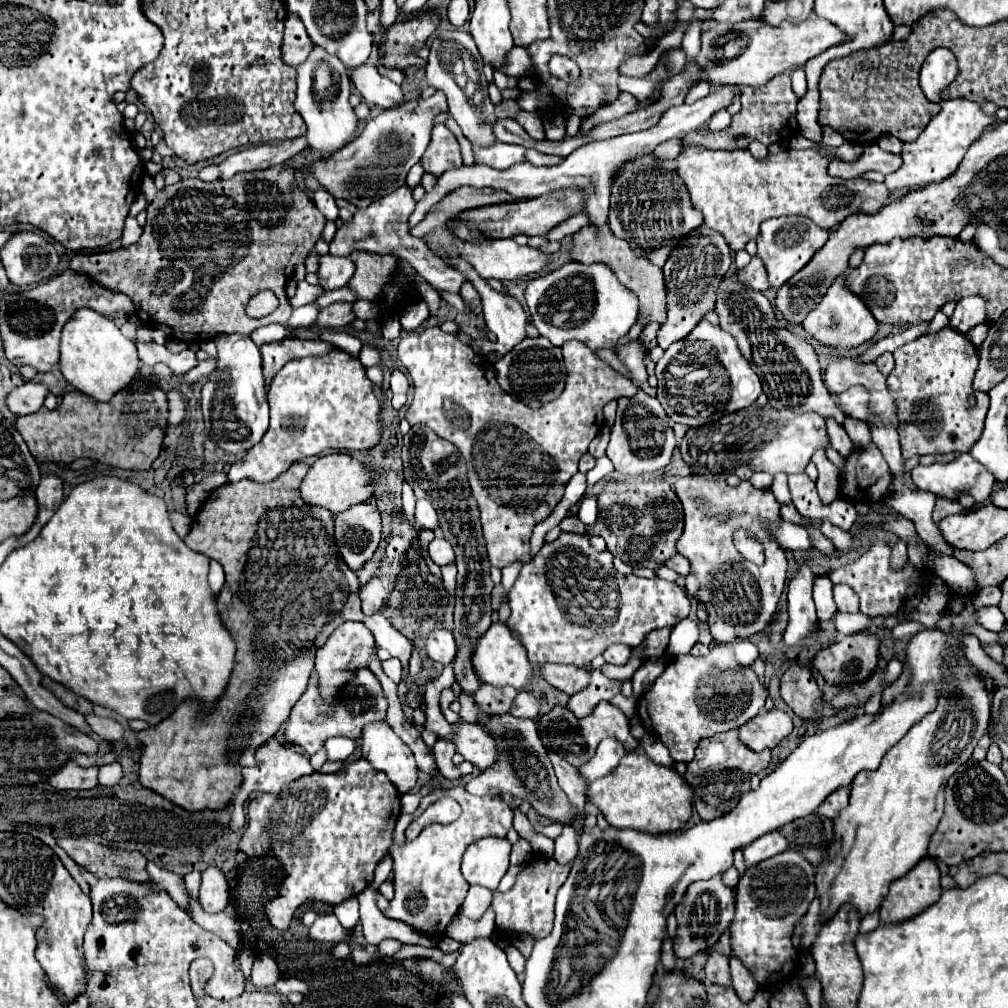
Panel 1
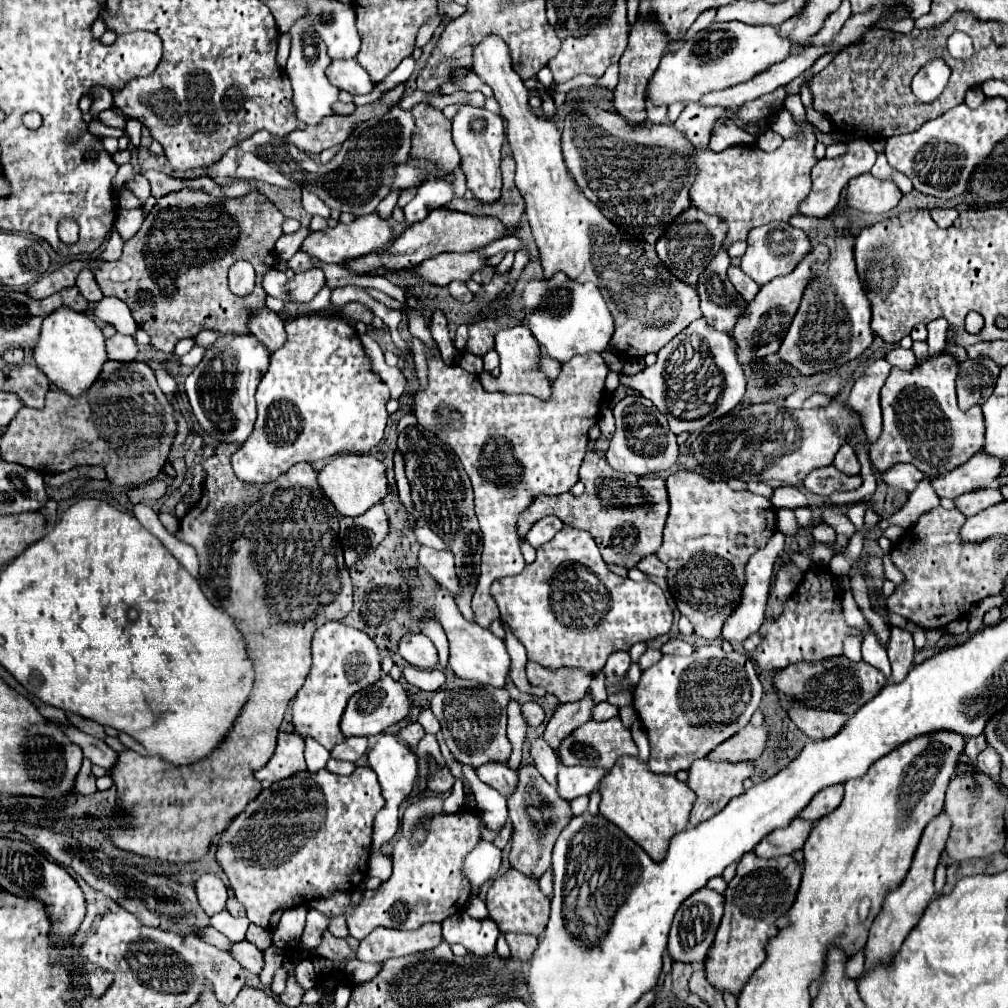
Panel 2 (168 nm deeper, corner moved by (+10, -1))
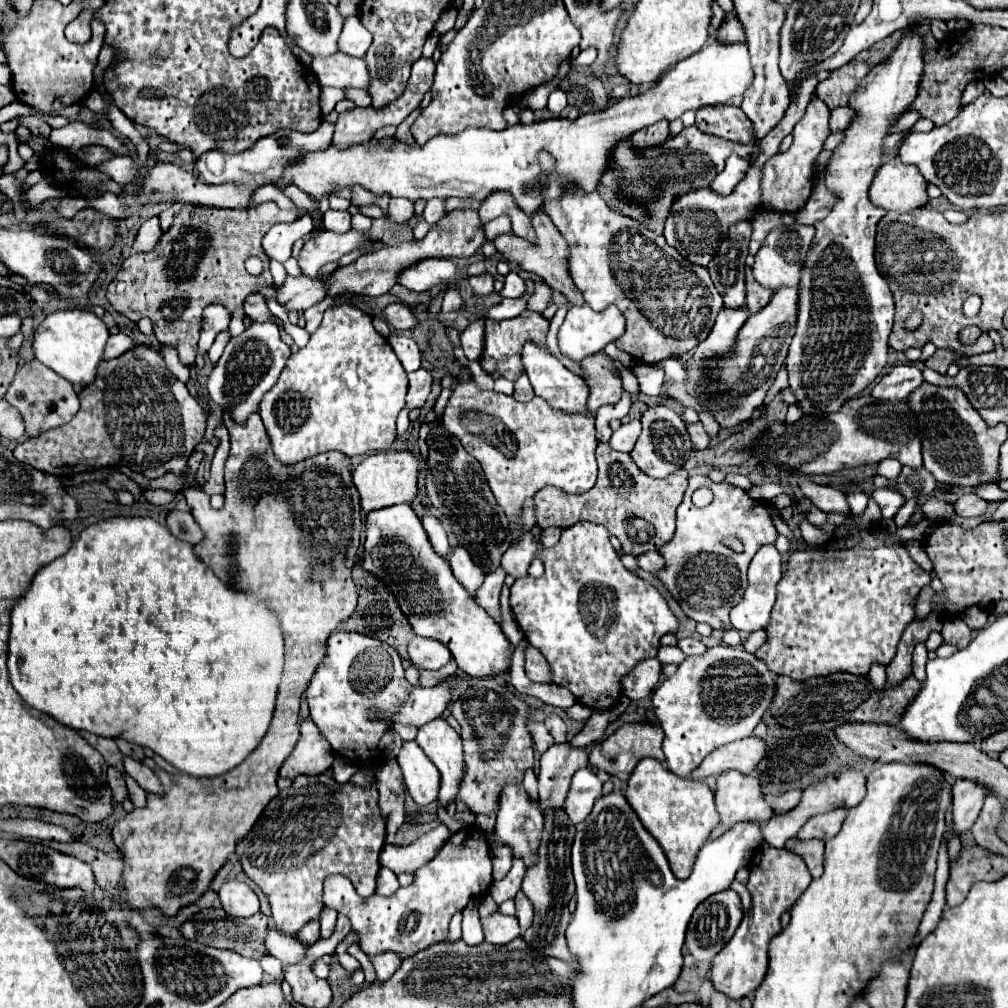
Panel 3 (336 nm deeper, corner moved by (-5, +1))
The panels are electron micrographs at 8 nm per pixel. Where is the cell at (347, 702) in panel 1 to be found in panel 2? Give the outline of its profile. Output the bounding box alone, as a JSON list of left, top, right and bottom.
[340,675,412,739]

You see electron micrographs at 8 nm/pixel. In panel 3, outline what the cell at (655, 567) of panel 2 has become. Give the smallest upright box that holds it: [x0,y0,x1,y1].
[639,551,663,573]

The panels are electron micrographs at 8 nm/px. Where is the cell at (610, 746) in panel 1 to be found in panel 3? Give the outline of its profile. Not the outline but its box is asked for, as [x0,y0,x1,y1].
[565,767,603,825]

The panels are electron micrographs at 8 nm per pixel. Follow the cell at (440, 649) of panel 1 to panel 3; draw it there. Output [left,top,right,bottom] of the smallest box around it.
[409,637,453,669]

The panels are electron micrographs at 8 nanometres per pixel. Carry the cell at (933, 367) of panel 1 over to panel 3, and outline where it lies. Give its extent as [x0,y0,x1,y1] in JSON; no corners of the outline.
[907,383,1007,487]

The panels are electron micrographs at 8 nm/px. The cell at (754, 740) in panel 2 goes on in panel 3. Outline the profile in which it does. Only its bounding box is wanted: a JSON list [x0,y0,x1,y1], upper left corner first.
[693,735,767,779]

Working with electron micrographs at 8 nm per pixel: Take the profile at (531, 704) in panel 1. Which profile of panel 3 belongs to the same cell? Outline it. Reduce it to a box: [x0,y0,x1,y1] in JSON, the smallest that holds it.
[543,715,567,743]

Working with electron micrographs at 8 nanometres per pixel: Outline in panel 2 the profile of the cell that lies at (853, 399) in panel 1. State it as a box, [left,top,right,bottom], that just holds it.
[848,359,892,445]

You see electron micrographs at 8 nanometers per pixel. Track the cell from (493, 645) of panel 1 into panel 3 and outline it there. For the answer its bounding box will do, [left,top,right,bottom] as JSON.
[363,503,511,677]

